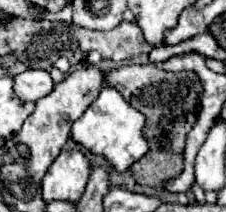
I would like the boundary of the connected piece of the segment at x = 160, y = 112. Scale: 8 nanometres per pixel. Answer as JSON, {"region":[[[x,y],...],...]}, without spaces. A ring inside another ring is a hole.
{"region":[[[146,64],[146,66],[120,66],[106,74],[106,84],[118,88],[122,96],[136,106],[140,112],[146,114],[146,128],[144,136],[150,144],[150,152],[132,164],[132,174],[138,184],[164,188],[166,182],[176,178],[180,170],[184,170],[184,154],[174,154],[170,150],[170,136],[168,126],[174,118],[182,118],[184,114],[196,114],[200,110],[202,98],[202,82],[196,72],[182,70],[182,72],[166,72],[162,66]]]}

